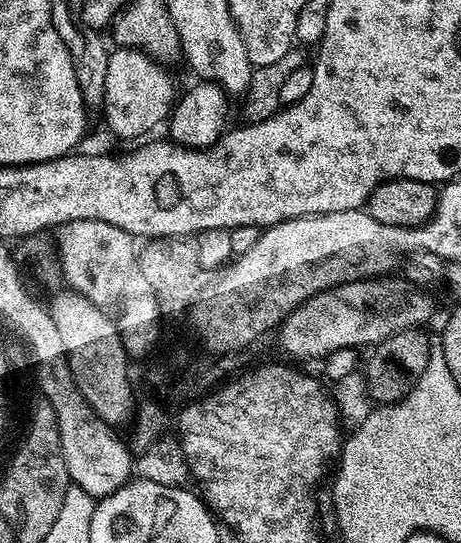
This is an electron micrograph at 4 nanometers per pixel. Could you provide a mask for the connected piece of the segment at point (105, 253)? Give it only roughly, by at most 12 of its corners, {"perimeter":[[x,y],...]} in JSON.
{"perimeter":[[103,221],[56,229],[65,284],[110,307],[136,277],[136,238]]}

